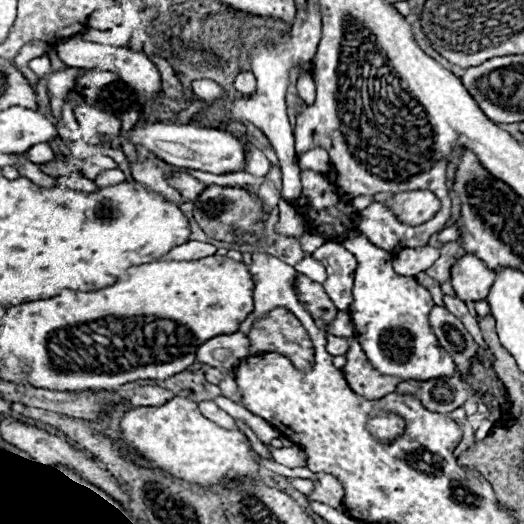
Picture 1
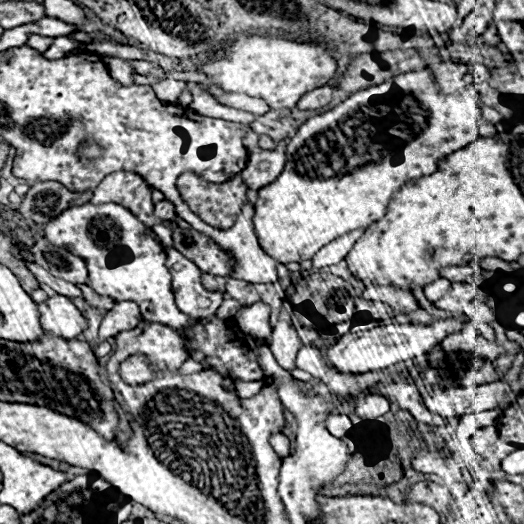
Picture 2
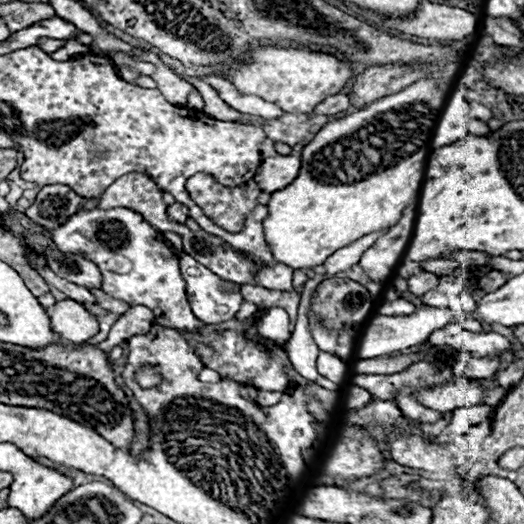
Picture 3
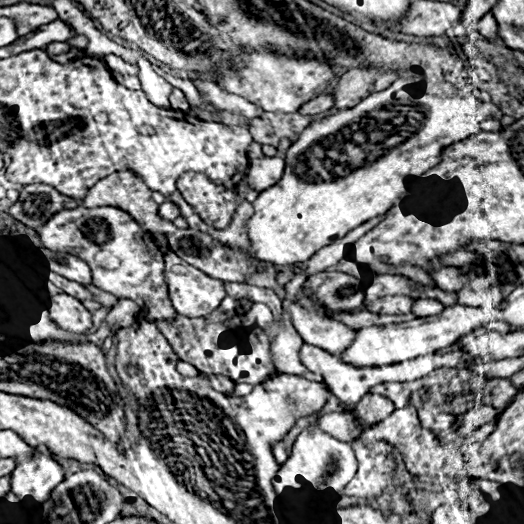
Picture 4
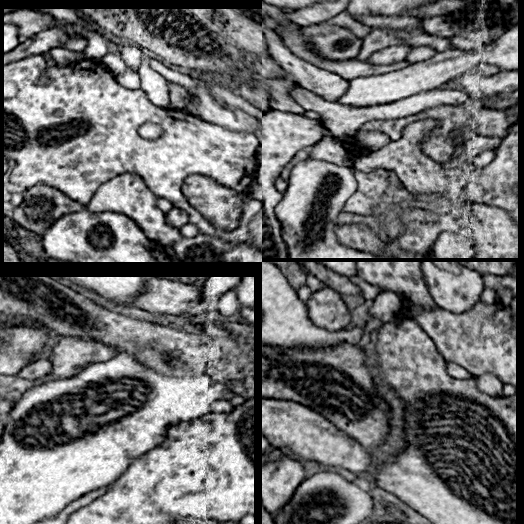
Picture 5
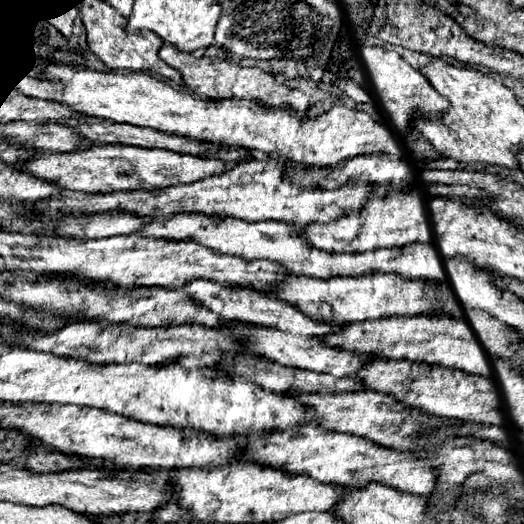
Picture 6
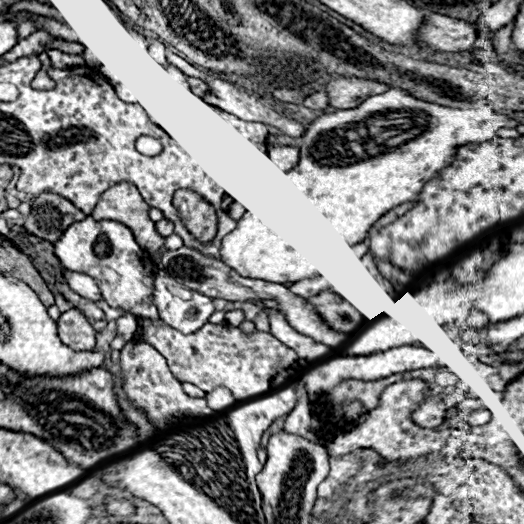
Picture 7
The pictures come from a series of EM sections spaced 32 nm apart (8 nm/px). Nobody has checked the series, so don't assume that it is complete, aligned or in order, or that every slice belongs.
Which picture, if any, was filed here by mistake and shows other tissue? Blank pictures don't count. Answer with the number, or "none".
6

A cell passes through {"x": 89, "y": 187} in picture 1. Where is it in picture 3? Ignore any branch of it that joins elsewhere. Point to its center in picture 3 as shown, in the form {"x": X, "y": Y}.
{"x": 444, "y": 268}

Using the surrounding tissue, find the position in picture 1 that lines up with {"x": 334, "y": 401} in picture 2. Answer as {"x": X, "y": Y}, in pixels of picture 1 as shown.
{"x": 244, "y": 111}

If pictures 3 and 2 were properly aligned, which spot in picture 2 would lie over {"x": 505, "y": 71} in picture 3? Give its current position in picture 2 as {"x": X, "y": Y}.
{"x": 518, "y": 76}

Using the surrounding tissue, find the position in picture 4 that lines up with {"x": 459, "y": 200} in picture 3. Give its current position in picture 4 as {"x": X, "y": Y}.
{"x": 476, "y": 189}

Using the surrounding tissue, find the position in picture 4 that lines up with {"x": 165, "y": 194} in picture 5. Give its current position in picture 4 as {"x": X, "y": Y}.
{"x": 161, "y": 186}

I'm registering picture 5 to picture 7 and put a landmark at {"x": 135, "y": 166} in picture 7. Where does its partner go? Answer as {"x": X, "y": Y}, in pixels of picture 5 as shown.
{"x": 138, "y": 153}

